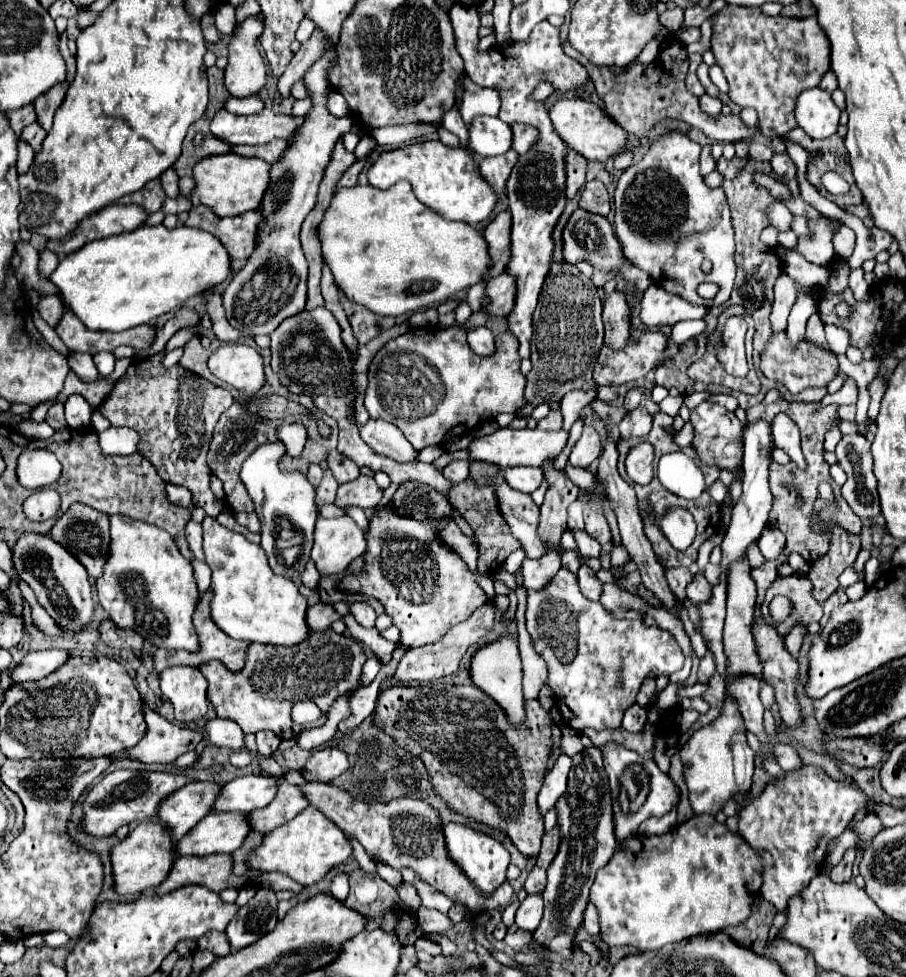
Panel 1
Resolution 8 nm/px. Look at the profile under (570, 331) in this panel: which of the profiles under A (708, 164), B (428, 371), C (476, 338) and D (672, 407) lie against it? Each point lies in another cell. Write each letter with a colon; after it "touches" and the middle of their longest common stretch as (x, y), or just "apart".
A: apart
B: touches (524, 389)
C: apart
D: apart

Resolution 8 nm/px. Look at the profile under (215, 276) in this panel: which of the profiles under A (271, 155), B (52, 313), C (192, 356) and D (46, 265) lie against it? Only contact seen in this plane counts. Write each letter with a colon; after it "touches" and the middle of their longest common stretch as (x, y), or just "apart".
A: apart
B: touches (61, 301)
C: apart
D: touches (55, 268)

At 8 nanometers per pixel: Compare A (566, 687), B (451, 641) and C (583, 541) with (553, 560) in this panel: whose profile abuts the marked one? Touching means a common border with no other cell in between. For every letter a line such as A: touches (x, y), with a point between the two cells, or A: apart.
A: touches (548, 583)
B: apart
C: apart

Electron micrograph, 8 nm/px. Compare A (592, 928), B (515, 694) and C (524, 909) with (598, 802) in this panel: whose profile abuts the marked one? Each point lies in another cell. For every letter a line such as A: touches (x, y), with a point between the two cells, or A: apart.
A: touches (583, 915)
B: apart
C: touches (542, 913)

